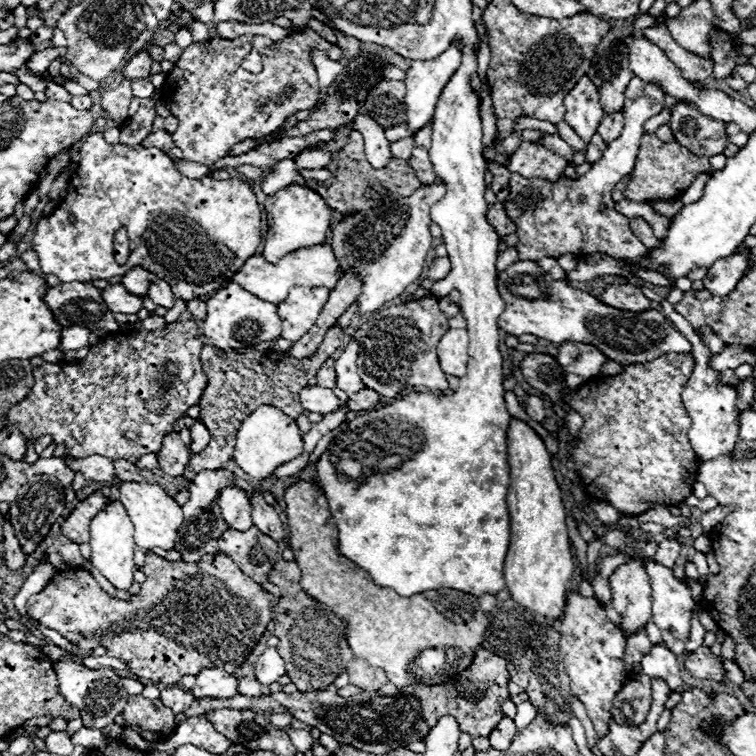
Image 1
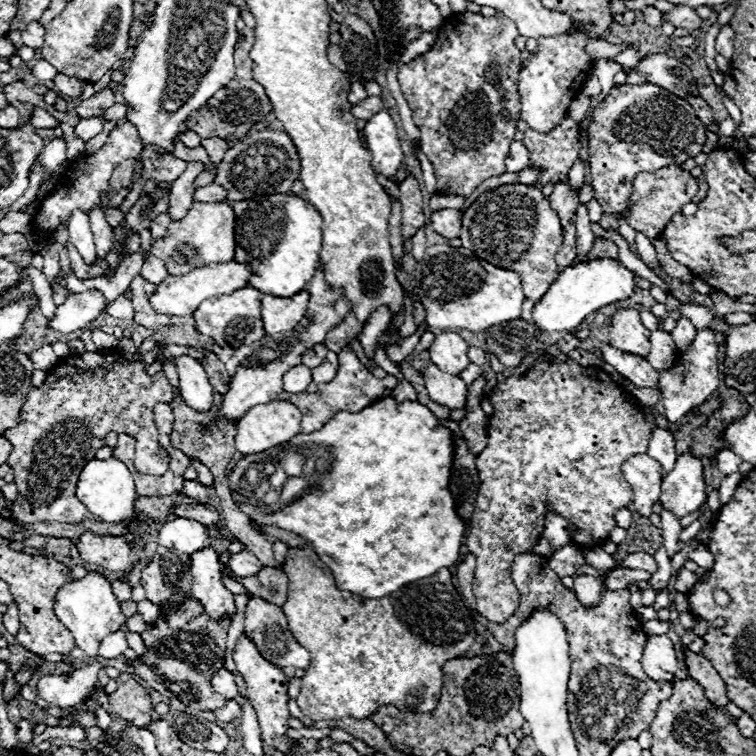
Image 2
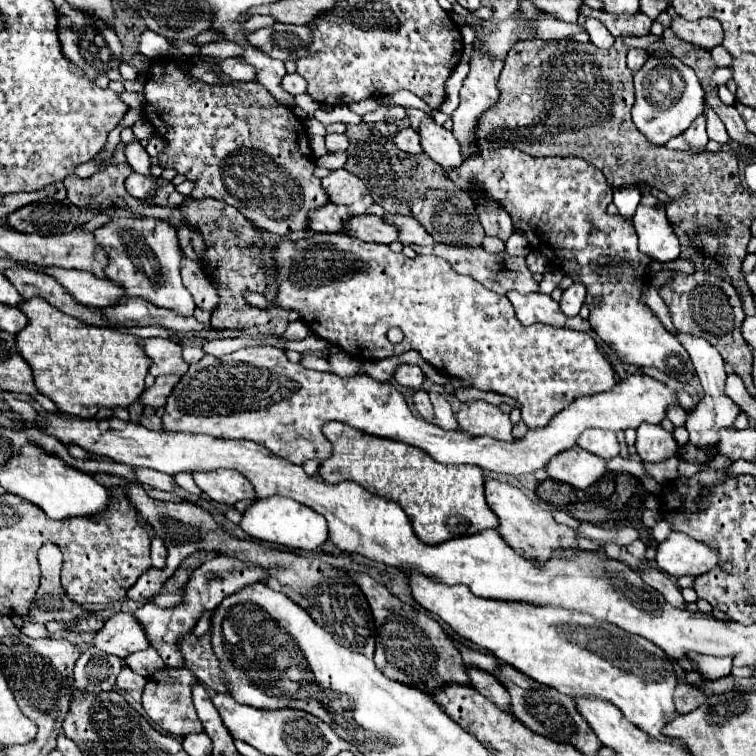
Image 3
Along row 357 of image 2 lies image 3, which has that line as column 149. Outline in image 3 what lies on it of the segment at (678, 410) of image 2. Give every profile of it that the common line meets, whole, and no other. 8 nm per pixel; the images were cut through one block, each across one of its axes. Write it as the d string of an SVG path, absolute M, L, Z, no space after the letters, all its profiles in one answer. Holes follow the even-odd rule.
M164 668L160 672L156 672L142 694L142 706L146 710L146 714L168 734L172 736L188 736L192 732L202 732L202 724L198 720L196 708L192 706L192 698L190 698L190 686L192 682L197 682L196 676L188 668L180 668L180 670L172 670L172 668Z

